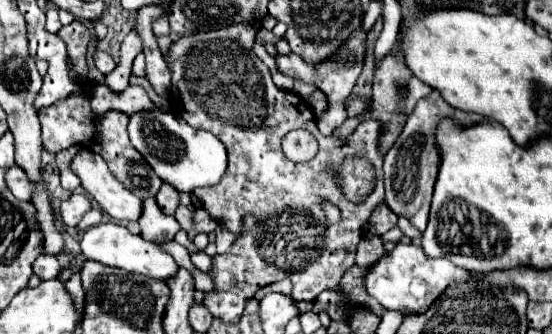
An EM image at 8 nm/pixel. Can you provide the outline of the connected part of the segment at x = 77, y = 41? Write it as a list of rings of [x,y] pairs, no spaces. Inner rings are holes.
[[[72,21],[70,25],[62,27],[62,29],[58,31],[58,35],[60,35],[62,41],[66,43],[66,47],[68,47],[68,57],[72,59],[72,65],[76,65],[76,71],[86,77],[86,73],[88,73],[88,67],[86,67],[86,47],[88,47],[90,31],[86,29],[84,23]]]

